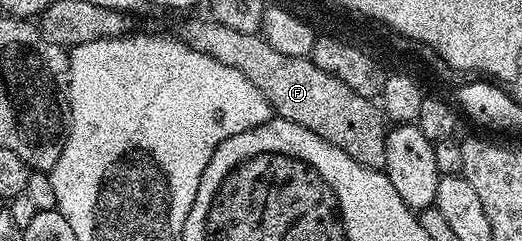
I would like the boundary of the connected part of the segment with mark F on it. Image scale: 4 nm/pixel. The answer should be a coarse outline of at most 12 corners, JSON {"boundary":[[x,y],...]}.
{"boundary":[[204,18],[181,40],[240,70],[278,117],[384,169],[389,126],[372,99]]}

